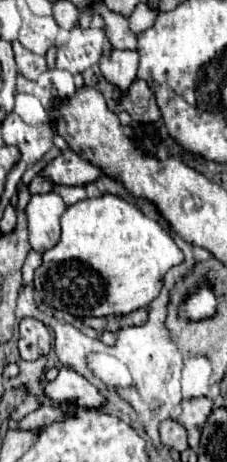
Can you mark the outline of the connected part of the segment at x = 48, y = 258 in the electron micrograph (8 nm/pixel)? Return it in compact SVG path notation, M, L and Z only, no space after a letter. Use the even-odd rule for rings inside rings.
M105 193L103 197L83 199L65 209L61 217L61 239L51 251L43 253L43 263L35 271L35 293L43 303L81 319L127 315L149 307L149 303L161 293L167 271L183 261L185 255L159 221L147 217L141 209L137 209L135 203Z

